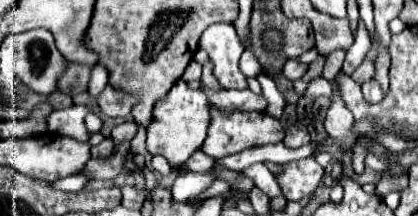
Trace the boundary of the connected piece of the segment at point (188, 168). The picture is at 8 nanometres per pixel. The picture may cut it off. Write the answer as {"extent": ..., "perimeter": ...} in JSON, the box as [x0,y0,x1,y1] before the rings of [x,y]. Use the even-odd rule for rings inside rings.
{"extent":[178,149,214,173],"perimeter":[[[198,149],[198,151],[188,159],[188,161],[178,168],[178,173],[206,173],[208,169],[212,169],[212,165],[214,165],[214,159],[208,157],[208,155],[204,155],[204,153]]]}

